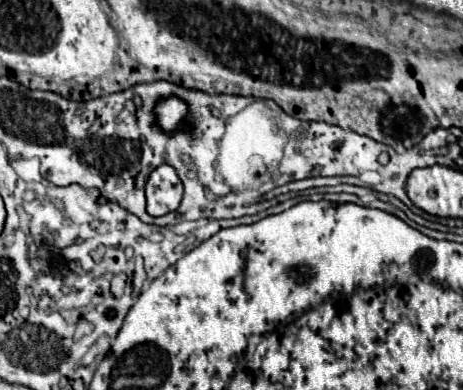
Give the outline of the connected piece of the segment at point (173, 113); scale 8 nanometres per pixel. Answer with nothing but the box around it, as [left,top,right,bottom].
[155,97,187,133]

